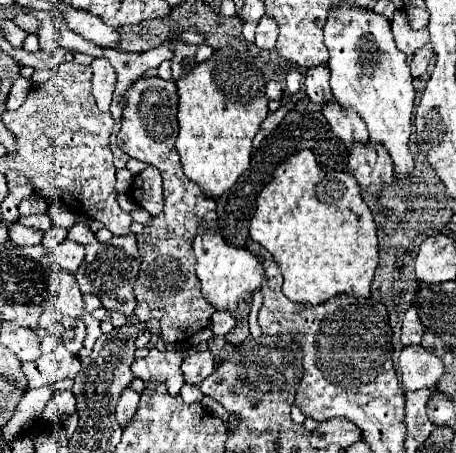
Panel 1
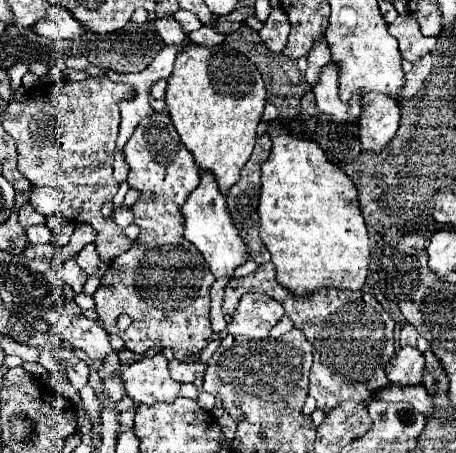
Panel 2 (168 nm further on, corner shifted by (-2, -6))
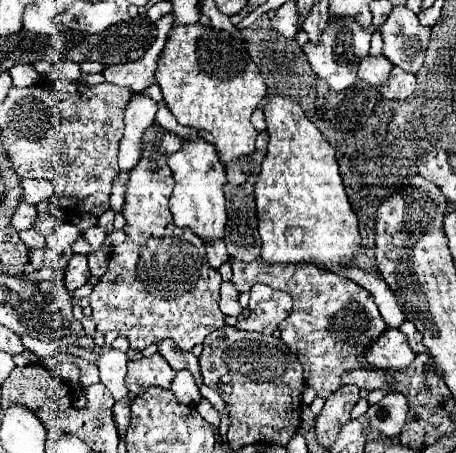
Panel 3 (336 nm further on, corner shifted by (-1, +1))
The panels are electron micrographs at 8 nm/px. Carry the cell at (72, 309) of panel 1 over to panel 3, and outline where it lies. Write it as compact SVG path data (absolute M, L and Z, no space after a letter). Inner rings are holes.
M107 350L97 358L97 366L101 372L101 384L111 392L115 402L127 400L131 394L125 388L125 372L127 372L127 356L119 350Z

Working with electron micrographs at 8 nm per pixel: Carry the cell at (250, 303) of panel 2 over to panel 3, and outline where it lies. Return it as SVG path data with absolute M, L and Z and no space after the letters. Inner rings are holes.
M257 284L251 288L251 300L249 300L249 318L239 320L237 328L239 330L253 330L253 332L261 332L261 334L271 334L291 312L291 296L281 292L281 290L273 290L265 284Z

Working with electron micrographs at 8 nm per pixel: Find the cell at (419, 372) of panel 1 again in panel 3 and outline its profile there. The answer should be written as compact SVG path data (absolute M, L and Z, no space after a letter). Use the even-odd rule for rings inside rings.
M387 328L365 352L365 360L377 368L407 368L415 354L409 348L407 336L397 328Z

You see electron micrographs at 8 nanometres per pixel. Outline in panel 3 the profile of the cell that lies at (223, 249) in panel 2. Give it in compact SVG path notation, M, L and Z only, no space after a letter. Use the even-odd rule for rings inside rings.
M183 138L183 146L173 152L167 160L175 190L169 200L169 210L173 214L173 220L179 228L187 226L191 228L199 238L223 238L227 212L225 212L225 198L223 198L223 184L225 184L225 170L221 160L217 158L215 146L209 144L203 138Z

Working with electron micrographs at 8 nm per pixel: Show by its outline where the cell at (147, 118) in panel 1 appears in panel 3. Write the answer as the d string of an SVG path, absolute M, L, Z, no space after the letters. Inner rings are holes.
M153 124L153 126L145 132L145 138L143 138L143 158L141 158L139 164L133 168L131 178L129 178L129 184L127 184L127 202L125 202L125 208L123 208L123 216L125 216L125 220L127 220L125 226L123 226L123 232L125 232L127 238L125 238L125 242L121 242L119 246L115 246L115 250L111 252L111 256L109 256L109 268L107 268L107 272L101 276L101 282L93 288L93 294L89 296L89 304L91 304L91 310L93 310L91 318L95 320L97 330L99 330L101 334L111 332L111 330L119 332L123 338L129 340L129 346L131 346L133 350L143 350L143 348L147 348L147 346L151 346L151 344L157 344L159 340L165 340L165 338L173 338L181 350L191 350L195 344L203 344L203 340L205 340L207 334L211 334L213 330L225 326L225 314L219 310L219 286L221 286L223 278L221 278L221 274L219 274L215 268L209 266L207 256L205 256L205 244L203 244L203 240L197 238L197 234L189 232L189 228L177 228L177 226L173 224L173 216L171 216L171 212L169 212L169 196L171 196L171 192L173 192L173 176L171 176L171 170L169 170L169 166L167 166L167 156L169 156L171 152L177 152L179 148L181 148L181 140L177 140L177 136L171 136L171 134L165 132L163 128L157 128L157 124Z

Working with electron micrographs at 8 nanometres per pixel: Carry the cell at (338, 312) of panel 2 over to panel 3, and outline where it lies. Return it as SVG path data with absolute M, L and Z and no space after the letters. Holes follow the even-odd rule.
M229 258L233 268L233 284L239 294L248 292L253 285L266 284L277 290L285 290L293 298L291 314L279 324L281 340L297 352L303 366L305 384L311 386L317 396L329 398L339 390L341 374L353 368L363 368L365 348L373 344L377 336L385 332L385 322L373 302L373 296L365 292L353 280L345 280L329 270L317 266L295 266L295 264L265 264L265 260L255 258L253 262L241 262Z

